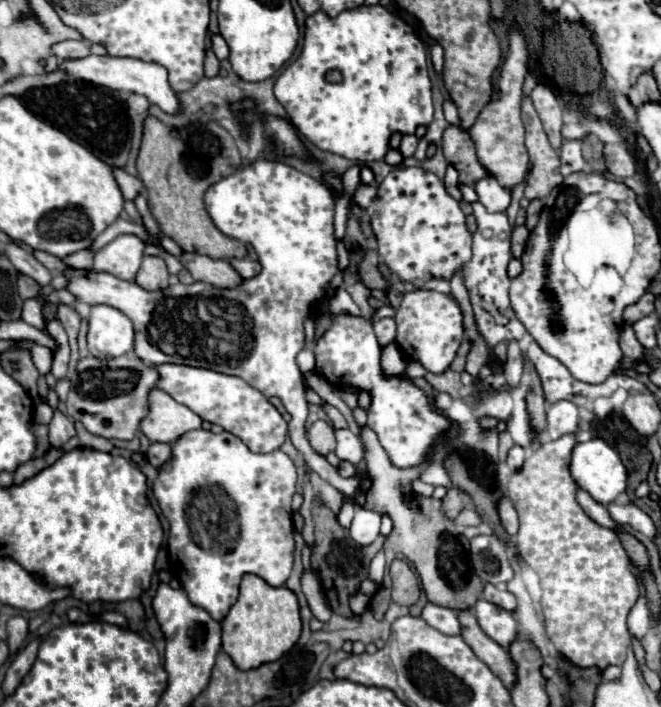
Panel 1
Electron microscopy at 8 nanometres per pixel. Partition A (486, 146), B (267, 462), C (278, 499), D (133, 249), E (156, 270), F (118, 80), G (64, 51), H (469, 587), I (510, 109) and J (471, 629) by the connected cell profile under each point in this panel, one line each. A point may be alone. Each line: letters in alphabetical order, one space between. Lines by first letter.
A I
B C
D
E
F
G
H
J

